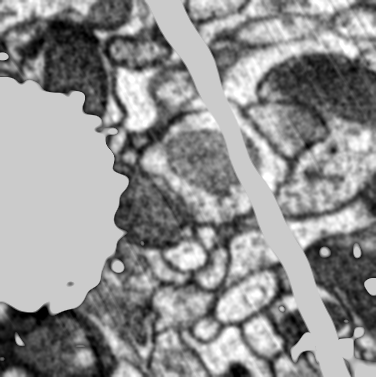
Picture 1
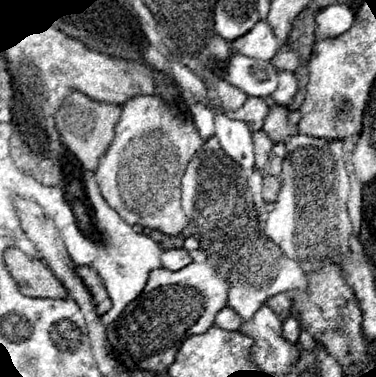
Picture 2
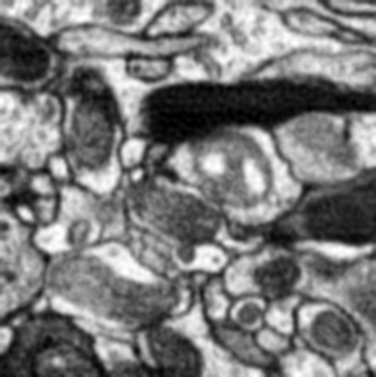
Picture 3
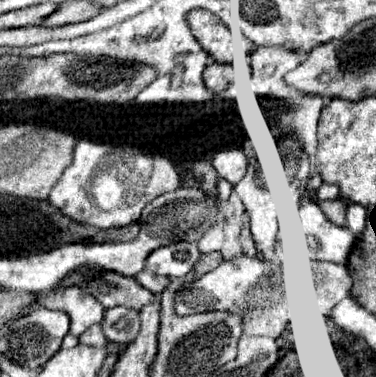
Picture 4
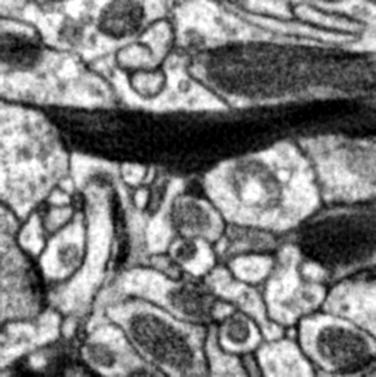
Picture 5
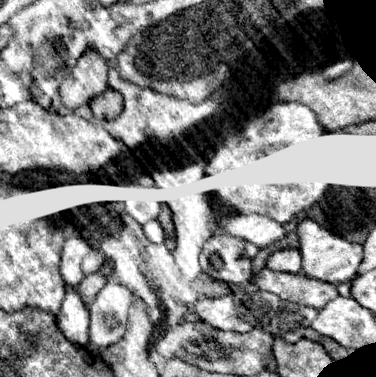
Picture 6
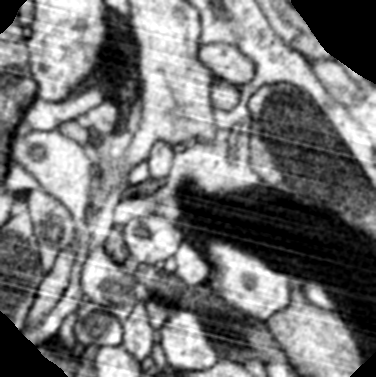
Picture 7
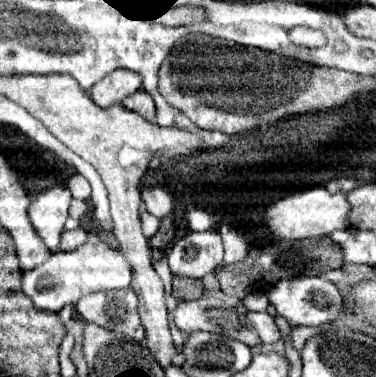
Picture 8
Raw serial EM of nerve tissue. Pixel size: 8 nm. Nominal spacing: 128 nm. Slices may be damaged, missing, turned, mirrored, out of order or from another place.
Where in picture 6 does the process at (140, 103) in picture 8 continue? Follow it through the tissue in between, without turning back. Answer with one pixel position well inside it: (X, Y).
(108, 104)

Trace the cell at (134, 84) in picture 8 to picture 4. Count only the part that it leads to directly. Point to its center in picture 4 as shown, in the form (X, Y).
(209, 33)

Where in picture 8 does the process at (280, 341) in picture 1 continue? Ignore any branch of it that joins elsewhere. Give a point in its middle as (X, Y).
(307, 301)

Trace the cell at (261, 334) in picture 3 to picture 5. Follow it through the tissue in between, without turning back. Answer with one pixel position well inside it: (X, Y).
(221, 283)

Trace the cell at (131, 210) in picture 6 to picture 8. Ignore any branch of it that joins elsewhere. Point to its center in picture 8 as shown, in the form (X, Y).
(156, 201)

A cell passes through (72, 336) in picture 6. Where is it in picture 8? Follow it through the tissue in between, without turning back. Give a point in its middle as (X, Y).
(48, 214)

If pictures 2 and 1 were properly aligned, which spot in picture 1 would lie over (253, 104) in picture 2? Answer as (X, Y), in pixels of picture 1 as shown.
(213, 294)

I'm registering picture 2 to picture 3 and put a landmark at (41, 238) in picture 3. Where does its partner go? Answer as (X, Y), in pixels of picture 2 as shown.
(305, 290)

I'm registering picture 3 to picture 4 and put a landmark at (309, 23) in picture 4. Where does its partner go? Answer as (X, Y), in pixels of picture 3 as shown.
(75, 25)

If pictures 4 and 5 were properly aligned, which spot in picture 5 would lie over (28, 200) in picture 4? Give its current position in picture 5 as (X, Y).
(334, 197)

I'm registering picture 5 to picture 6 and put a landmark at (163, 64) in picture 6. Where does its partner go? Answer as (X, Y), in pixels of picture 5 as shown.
(213, 77)

